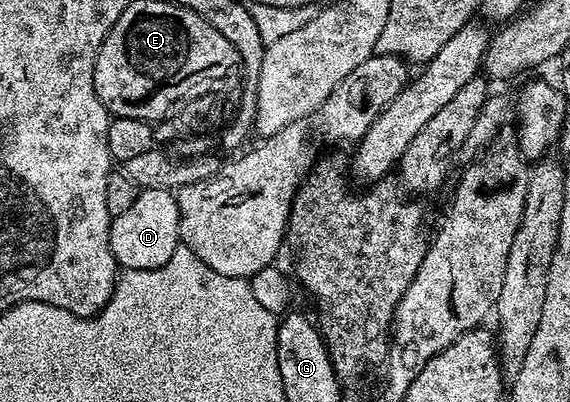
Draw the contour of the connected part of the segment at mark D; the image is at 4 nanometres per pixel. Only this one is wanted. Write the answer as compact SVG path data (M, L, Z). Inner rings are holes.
M142 188L133 206L112 218L109 245L116 264L124 270L155 269L165 265L181 245L176 192L171 189Z

